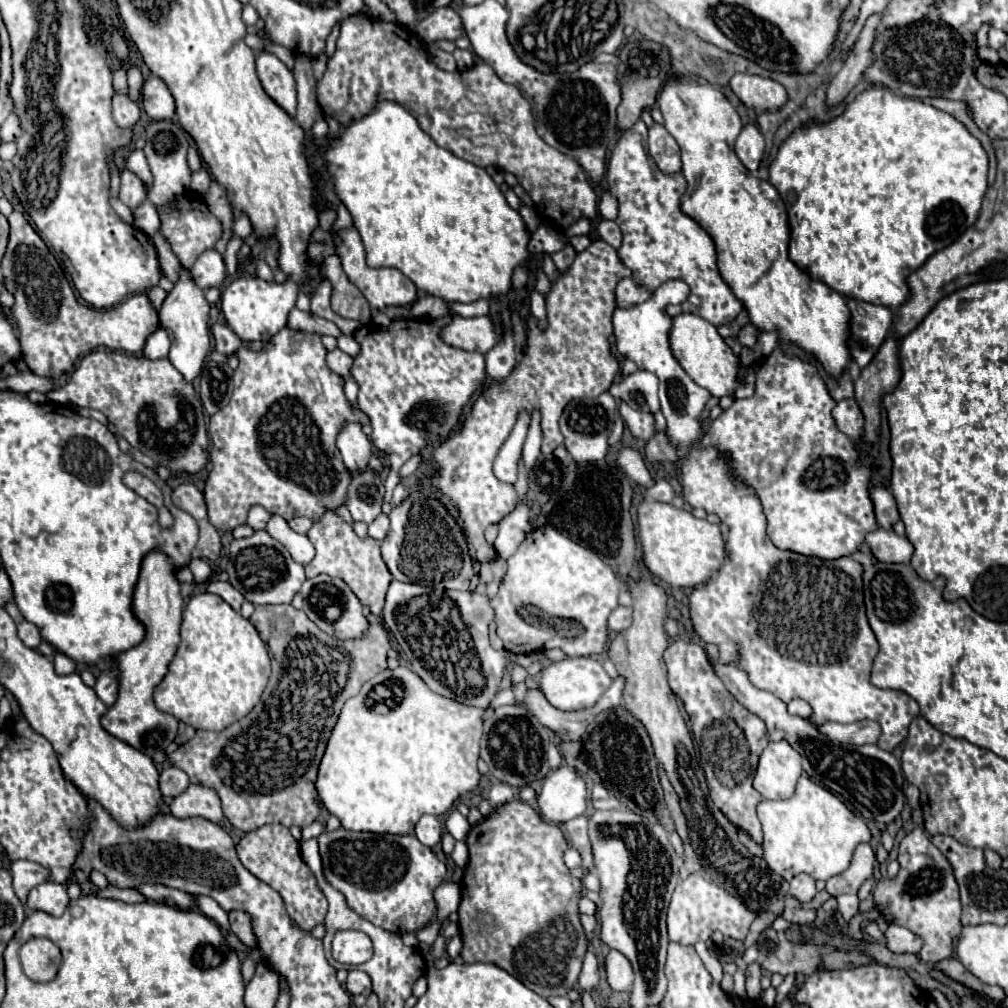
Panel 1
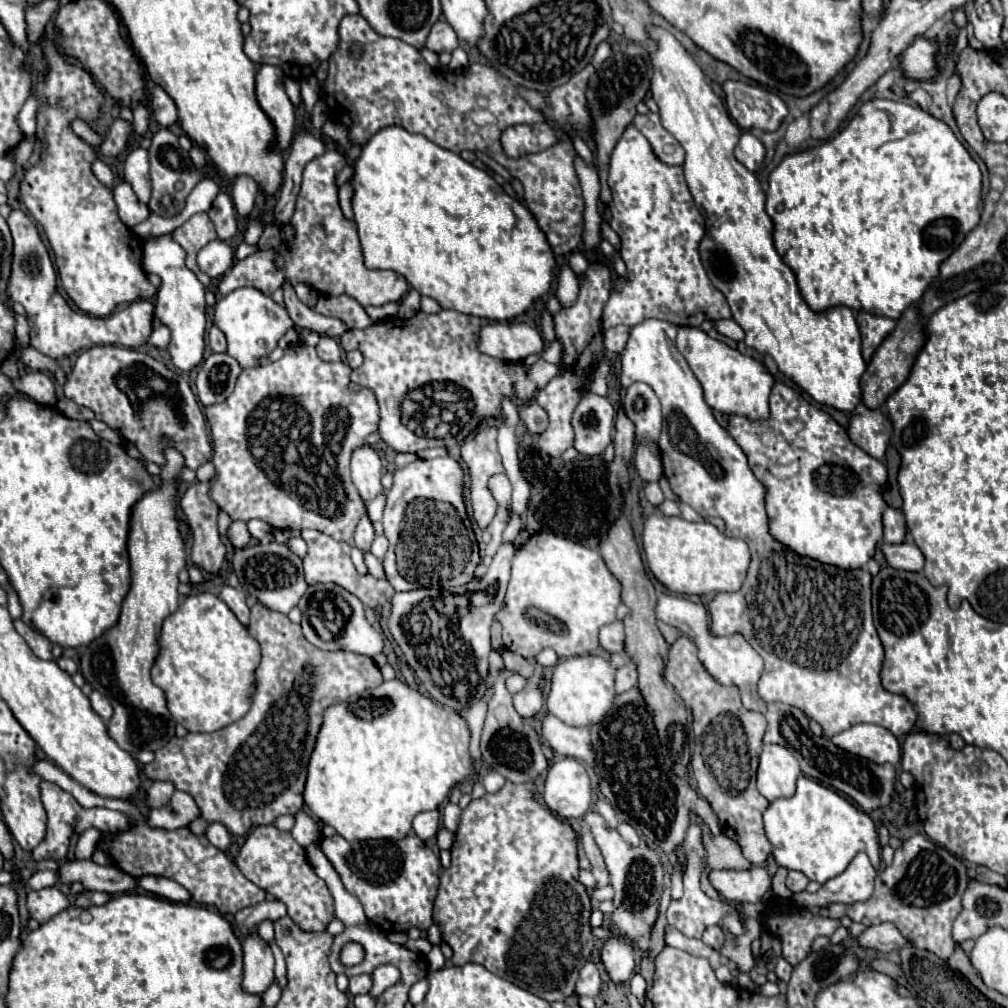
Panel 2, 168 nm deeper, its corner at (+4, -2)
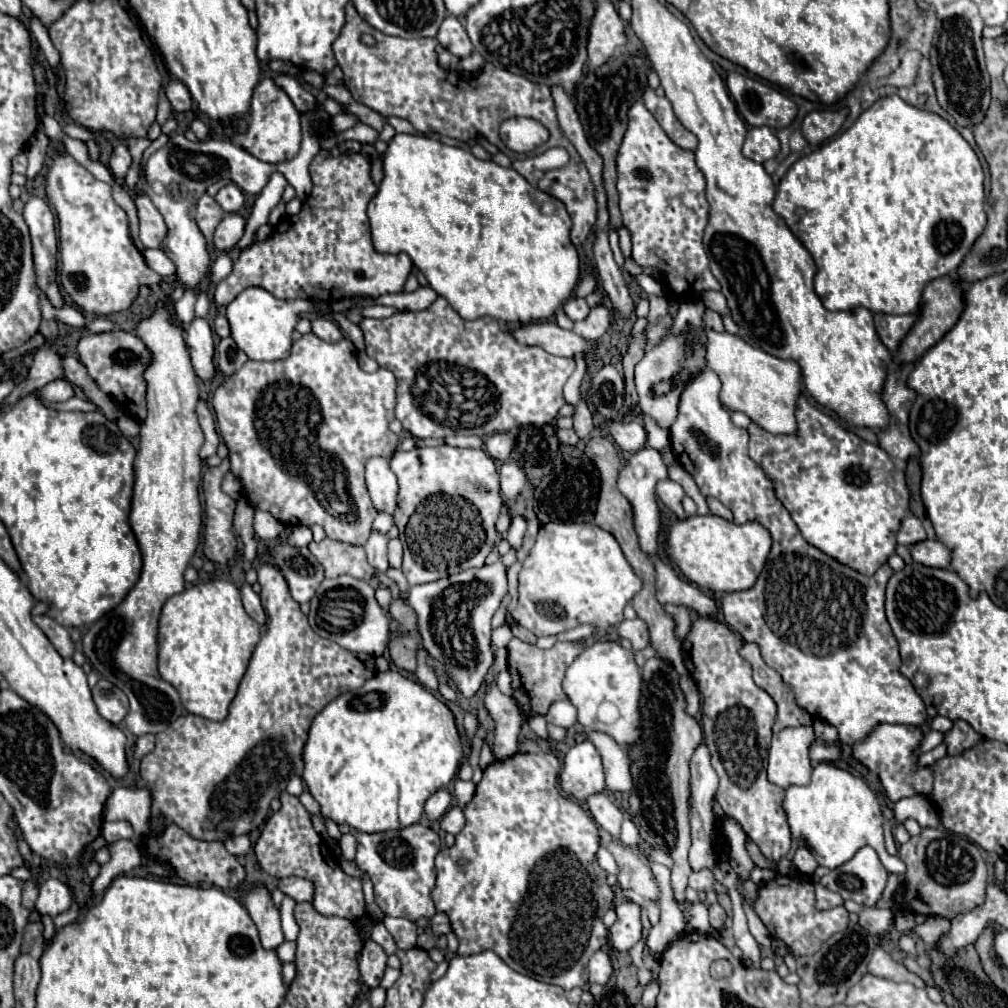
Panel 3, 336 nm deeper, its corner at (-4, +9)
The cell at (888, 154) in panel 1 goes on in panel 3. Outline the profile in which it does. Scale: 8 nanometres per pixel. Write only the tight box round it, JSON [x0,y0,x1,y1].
[773,95,987,315]

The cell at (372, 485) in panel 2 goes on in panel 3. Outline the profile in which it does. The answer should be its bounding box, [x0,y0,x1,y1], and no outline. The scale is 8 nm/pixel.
[365,457,399,515]

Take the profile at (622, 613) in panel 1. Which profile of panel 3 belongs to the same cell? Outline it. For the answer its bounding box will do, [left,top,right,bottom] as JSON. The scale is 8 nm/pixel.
[619,619,649,651]

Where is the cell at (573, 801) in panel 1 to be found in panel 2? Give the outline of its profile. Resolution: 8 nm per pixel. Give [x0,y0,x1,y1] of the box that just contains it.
[543,758,591,820]

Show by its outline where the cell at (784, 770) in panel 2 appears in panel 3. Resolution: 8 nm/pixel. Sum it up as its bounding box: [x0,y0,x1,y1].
[767,727,815,789]

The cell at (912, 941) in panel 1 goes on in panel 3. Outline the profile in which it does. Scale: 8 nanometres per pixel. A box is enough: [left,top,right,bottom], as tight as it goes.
[859,907,893,935]

